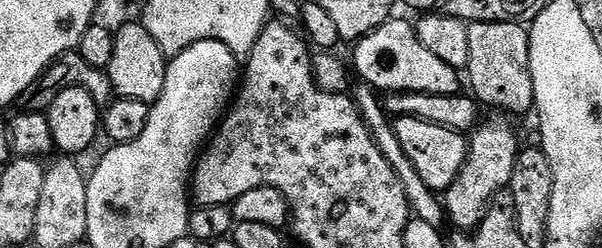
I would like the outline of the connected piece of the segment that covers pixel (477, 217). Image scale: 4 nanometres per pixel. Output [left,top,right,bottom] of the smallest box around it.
[443,121,522,231]

